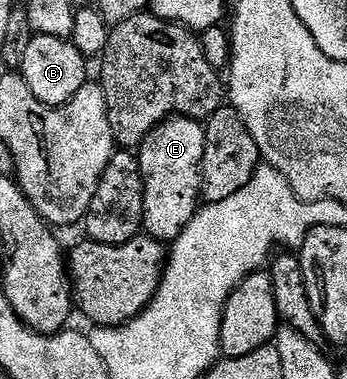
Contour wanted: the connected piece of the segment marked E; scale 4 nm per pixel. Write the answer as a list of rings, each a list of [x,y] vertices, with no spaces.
[[[168,118],[137,148],[137,165],[143,176],[145,208],[143,230],[146,237],[171,244],[185,232],[189,220],[201,208],[205,126],[193,118]]]

